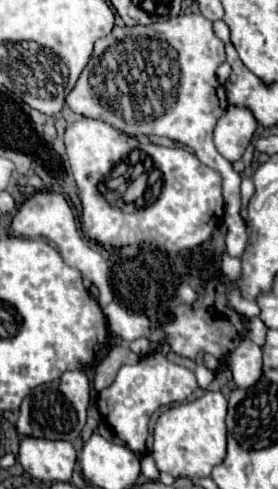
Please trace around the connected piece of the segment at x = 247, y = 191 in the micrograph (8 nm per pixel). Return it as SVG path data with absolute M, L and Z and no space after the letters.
M243 179L243 183L241 183L241 216L245 222L247 219L247 205L249 203L249 199L253 197L253 193L255 193L253 181L251 181L251 179Z

